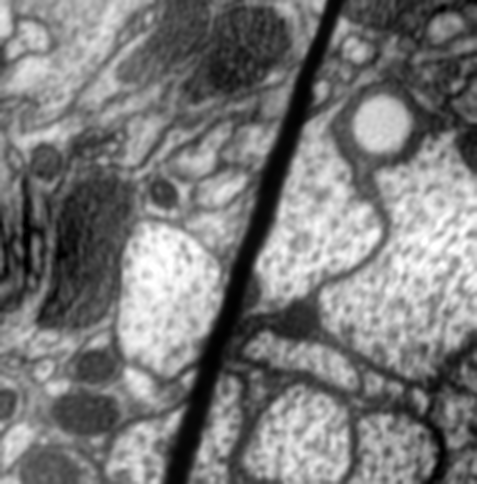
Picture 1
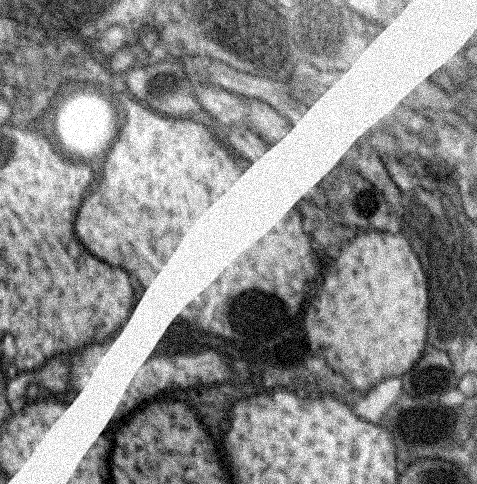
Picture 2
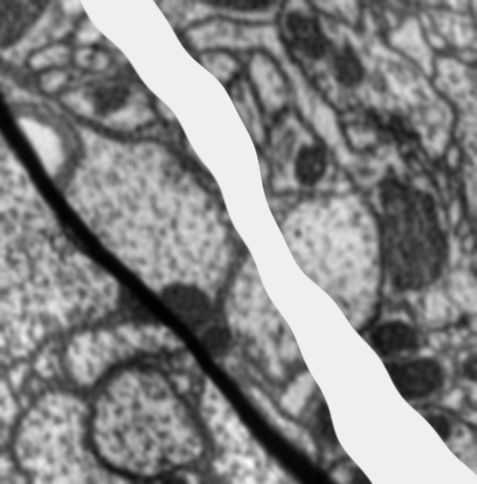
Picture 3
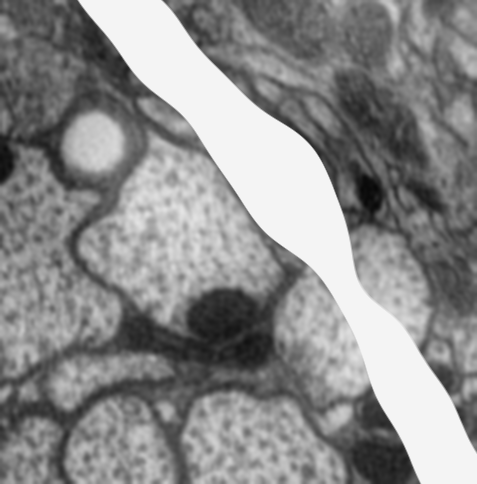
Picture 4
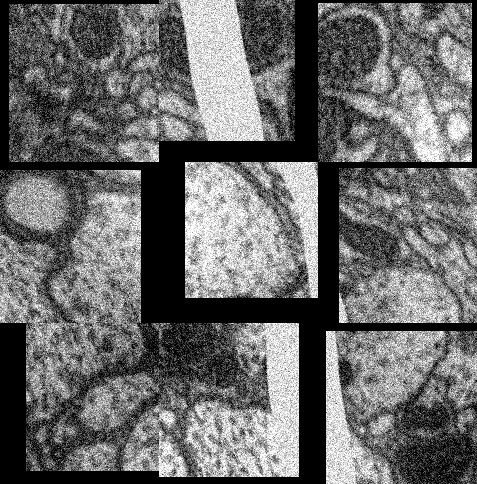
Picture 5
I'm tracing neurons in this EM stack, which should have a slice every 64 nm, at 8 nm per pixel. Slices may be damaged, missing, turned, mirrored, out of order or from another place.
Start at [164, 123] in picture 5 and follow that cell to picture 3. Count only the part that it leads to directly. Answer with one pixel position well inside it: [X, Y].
[221, 67]

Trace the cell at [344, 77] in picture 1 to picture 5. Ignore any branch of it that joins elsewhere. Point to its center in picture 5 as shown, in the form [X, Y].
[128, 110]

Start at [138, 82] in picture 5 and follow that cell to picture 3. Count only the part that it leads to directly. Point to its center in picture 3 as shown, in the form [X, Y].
[88, 34]

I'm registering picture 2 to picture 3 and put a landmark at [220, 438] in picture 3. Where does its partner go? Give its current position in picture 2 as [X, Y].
[248, 478]

